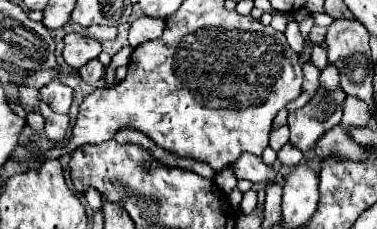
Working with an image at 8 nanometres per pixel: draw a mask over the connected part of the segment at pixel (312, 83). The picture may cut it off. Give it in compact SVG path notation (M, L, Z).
M307 62L307 64L303 64L303 74L305 74L303 92L301 92L301 96L295 102L287 104L287 112L295 112L295 110L303 108L315 96L317 88L319 88L319 74L321 74L319 68L315 68L311 62Z

